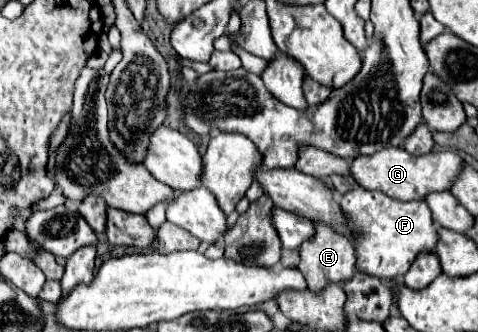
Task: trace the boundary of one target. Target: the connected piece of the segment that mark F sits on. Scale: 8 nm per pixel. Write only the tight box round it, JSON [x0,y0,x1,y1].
[341,188,437,278]

